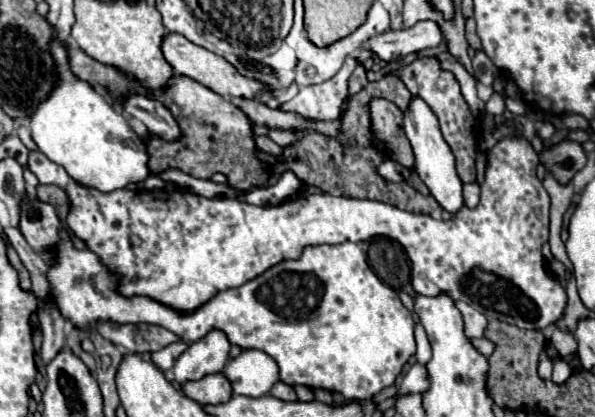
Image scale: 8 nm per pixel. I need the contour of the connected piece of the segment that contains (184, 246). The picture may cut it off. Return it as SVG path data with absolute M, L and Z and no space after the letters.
M506 135L490 151L480 203L474 209L464 207L458 215L454 215L454 219L444 221L432 219L430 215L402 211L380 201L334 197L328 193L304 195L274 207L256 207L228 197L208 199L182 189L152 192L116 189L112 193L102 193L98 189L78 185L64 171L64 167L52 163L44 153L30 151L28 155L28 169L40 183L58 185L68 191L70 213L66 217L66 225L86 243L90 251L100 257L108 271L116 271L116 275L122 277L120 295L124 297L144 295L172 307L174 311L192 313L196 307L208 303L208 299L212 299L218 291L240 287L284 259L298 259L302 249L308 245L344 241L358 243L370 237L388 237L398 241L412 261L412 287L418 295L436 297L446 293L454 301L468 303L488 319L498 319L520 329L546 329L550 323L556 323L562 317L566 305L564 287L544 269L542 243L548 241L550 199L536 177L536 167L538 155L530 141L524 135Z

